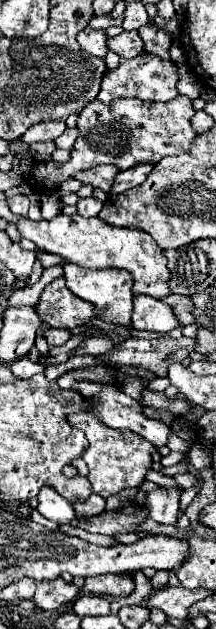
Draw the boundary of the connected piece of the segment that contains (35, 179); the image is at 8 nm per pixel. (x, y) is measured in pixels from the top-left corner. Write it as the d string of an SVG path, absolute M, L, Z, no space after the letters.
M178 95L172 101L142 101L142 99L116 99L112 103L102 103L94 99L78 115L78 139L72 149L68 163L42 161L34 163L28 177L24 177L36 193L58 189L62 181L70 179L76 171L90 169L100 163L116 165L120 171L130 169L140 163L156 165L166 155L182 155L190 151L194 137L198 135L192 129L194 117L192 101L184 95Z

